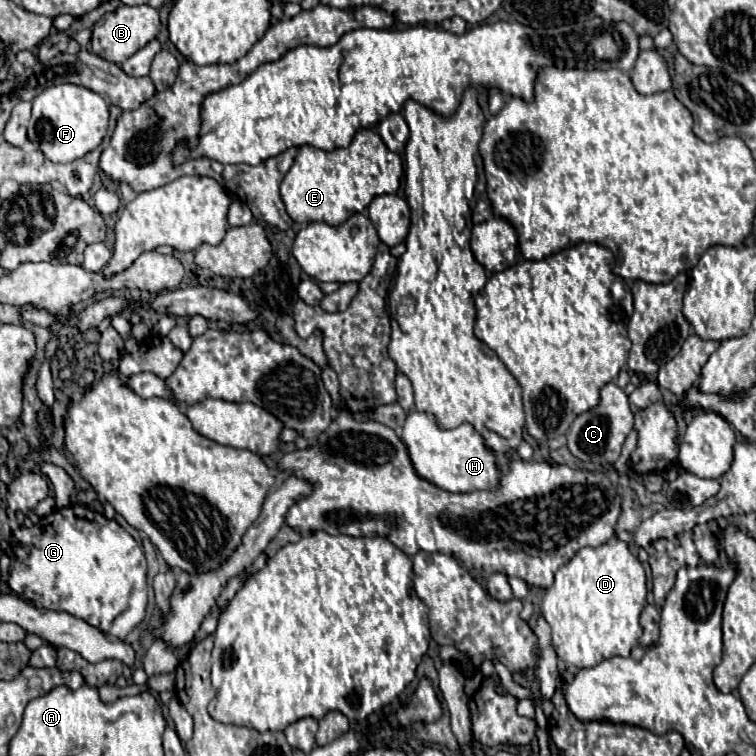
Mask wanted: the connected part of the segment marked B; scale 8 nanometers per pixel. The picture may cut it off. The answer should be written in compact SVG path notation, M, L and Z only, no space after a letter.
M119 5L113 13L105 13L101 21L95 23L93 35L91 35L91 51L111 63L121 65L125 59L129 59L133 53L145 47L151 39L155 39L159 33L159 27L161 27L161 21L159 21L157 9L149 5L137 5L137 7Z

